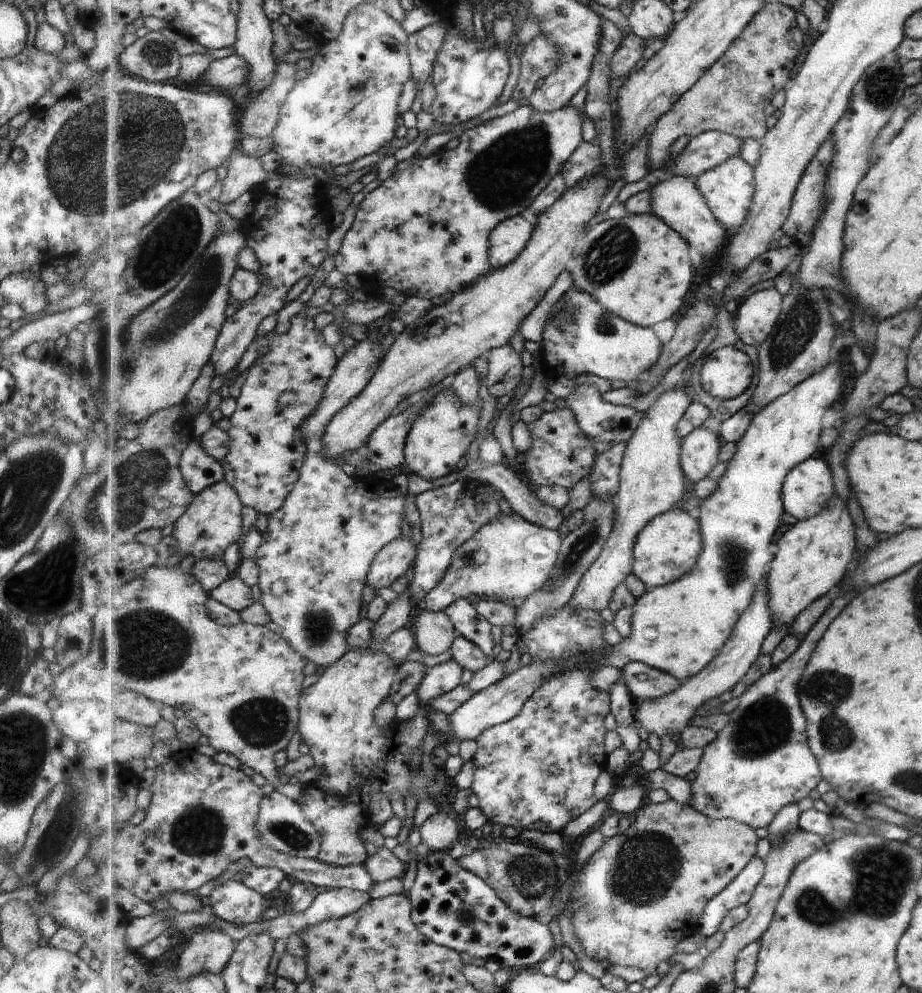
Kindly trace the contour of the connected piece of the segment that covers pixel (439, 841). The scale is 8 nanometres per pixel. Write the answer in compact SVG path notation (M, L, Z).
M438 812L431 815L419 826L421 842L427 843L434 851L449 851L459 840L459 824L446 814Z

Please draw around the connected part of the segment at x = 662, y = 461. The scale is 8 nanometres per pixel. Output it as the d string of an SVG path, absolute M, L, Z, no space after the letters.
M688 385L684 388L665 391L645 411L644 421L626 444L621 471L620 491L617 494L617 514L613 532L609 535L601 556L585 573L570 605L576 611L600 611L608 608L615 589L632 573L636 538L644 526L660 514L675 508L685 494L685 471L680 454L682 438L678 435L678 424L687 409L696 402Z

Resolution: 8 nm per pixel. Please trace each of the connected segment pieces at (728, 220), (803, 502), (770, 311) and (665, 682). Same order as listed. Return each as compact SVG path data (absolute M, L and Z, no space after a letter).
M737 155L696 177L695 183L707 199L708 205L712 207L713 214L730 232L737 232L748 219L756 193L754 167Z
M811 457L796 466L785 479L783 494L787 512L799 521L821 514L836 496L828 462Z
M774 286L754 292L736 307L735 328L746 344L759 348L780 320L784 296Z
M639 661L629 663L621 672L625 686L638 703L654 701L683 685L683 682L673 675Z

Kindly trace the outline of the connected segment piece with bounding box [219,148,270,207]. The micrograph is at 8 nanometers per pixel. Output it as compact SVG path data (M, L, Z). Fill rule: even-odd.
M238 148L230 157L230 165L226 179L222 183L219 203L224 207L229 202L235 202L245 192L251 192L256 184L264 184L269 176L270 172L265 171L257 156L249 156Z

